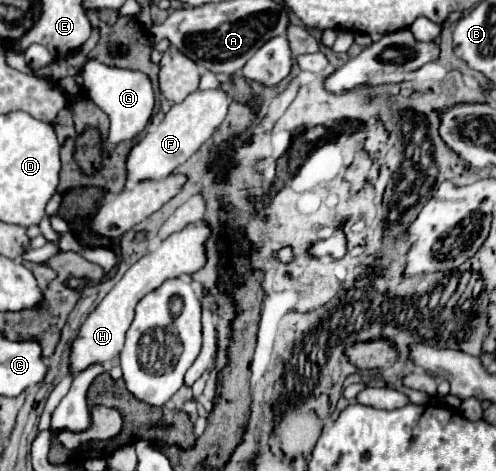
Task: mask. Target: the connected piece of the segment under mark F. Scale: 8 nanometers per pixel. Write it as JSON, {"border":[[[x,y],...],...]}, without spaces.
{"border":[[[208,89],[208,91],[194,91],[182,103],[172,105],[170,111],[164,115],[160,125],[150,127],[146,137],[132,147],[128,157],[128,179],[142,181],[142,179],[164,179],[176,167],[180,167],[186,159],[190,159],[204,141],[212,137],[212,133],[220,127],[228,113],[230,97],[222,89]]]}

